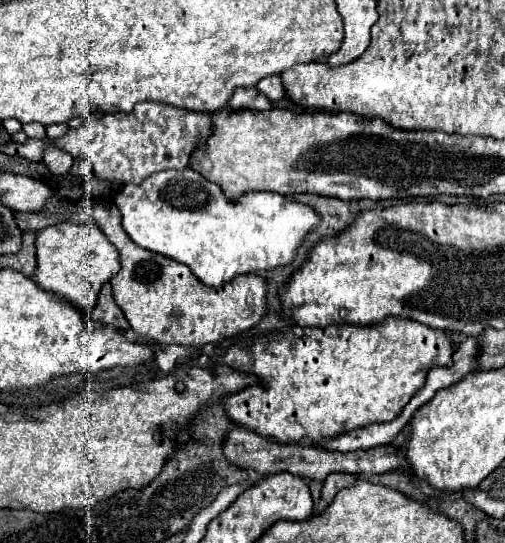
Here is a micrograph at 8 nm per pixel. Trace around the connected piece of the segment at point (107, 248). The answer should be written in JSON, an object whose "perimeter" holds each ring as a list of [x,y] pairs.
{"perimeter":[[[69,222],[47,226],[37,232],[37,268],[33,280],[59,296],[71,302],[79,310],[91,310],[97,304],[99,290],[105,282],[111,280],[121,268],[117,248],[107,240],[107,236],[95,226],[75,226]]]}

